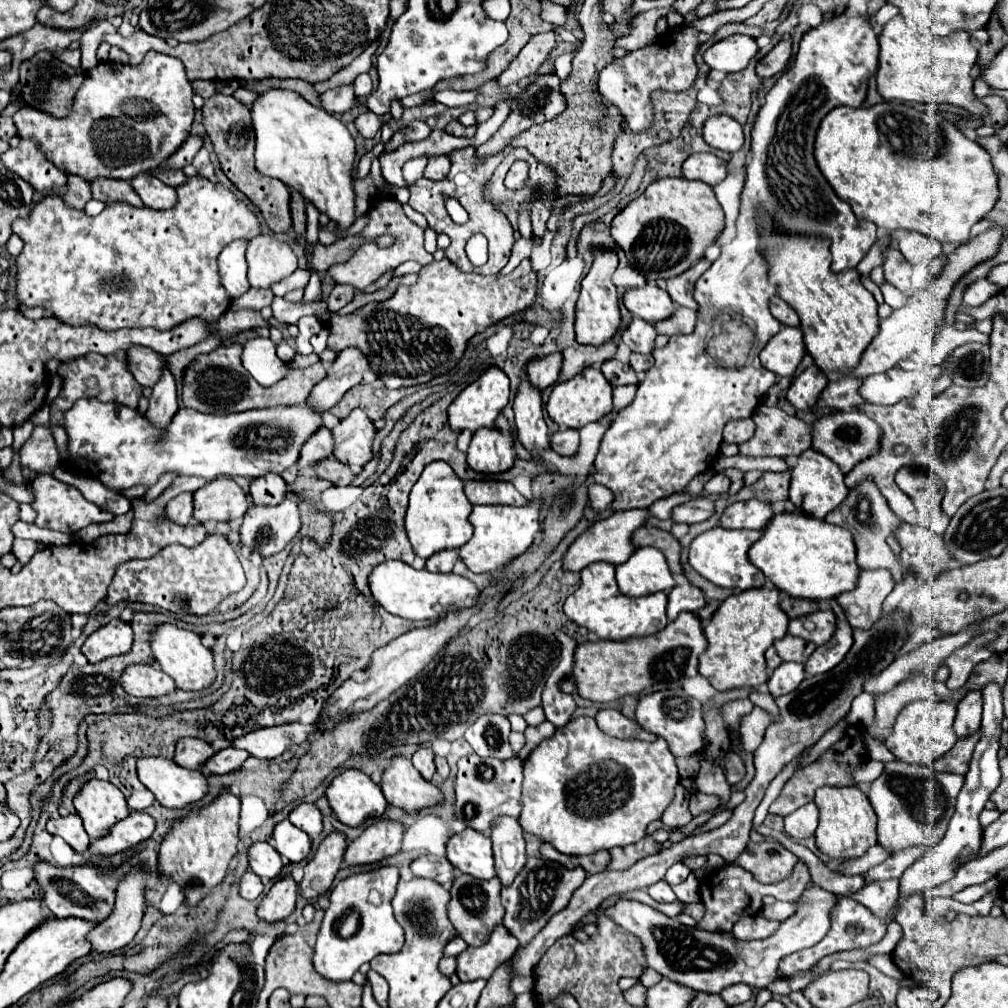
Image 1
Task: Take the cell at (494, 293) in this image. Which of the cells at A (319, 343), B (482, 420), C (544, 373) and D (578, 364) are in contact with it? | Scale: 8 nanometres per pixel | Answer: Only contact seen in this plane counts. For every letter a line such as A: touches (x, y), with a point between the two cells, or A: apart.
A: touches (329, 334)
B: apart
C: apart
D: apart

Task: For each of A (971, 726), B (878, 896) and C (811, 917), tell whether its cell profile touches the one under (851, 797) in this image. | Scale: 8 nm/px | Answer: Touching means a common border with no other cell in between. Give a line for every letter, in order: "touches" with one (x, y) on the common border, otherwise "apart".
A: apart
B: apart
C: apart

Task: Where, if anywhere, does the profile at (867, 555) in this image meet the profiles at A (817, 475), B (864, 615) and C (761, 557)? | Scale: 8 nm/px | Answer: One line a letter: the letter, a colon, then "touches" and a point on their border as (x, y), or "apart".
A: touches (838, 505)
B: touches (881, 568)
C: touches (852, 539)

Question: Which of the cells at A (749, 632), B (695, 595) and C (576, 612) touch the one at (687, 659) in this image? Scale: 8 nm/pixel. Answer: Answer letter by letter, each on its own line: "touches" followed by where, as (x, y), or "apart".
A: touches (704, 649)
B: touches (683, 612)
C: touches (635, 636)

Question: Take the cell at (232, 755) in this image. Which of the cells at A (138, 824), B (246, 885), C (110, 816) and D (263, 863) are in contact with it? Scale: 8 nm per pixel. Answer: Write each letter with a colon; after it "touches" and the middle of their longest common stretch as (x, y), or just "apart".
A: apart
B: apart
C: apart
D: apart

